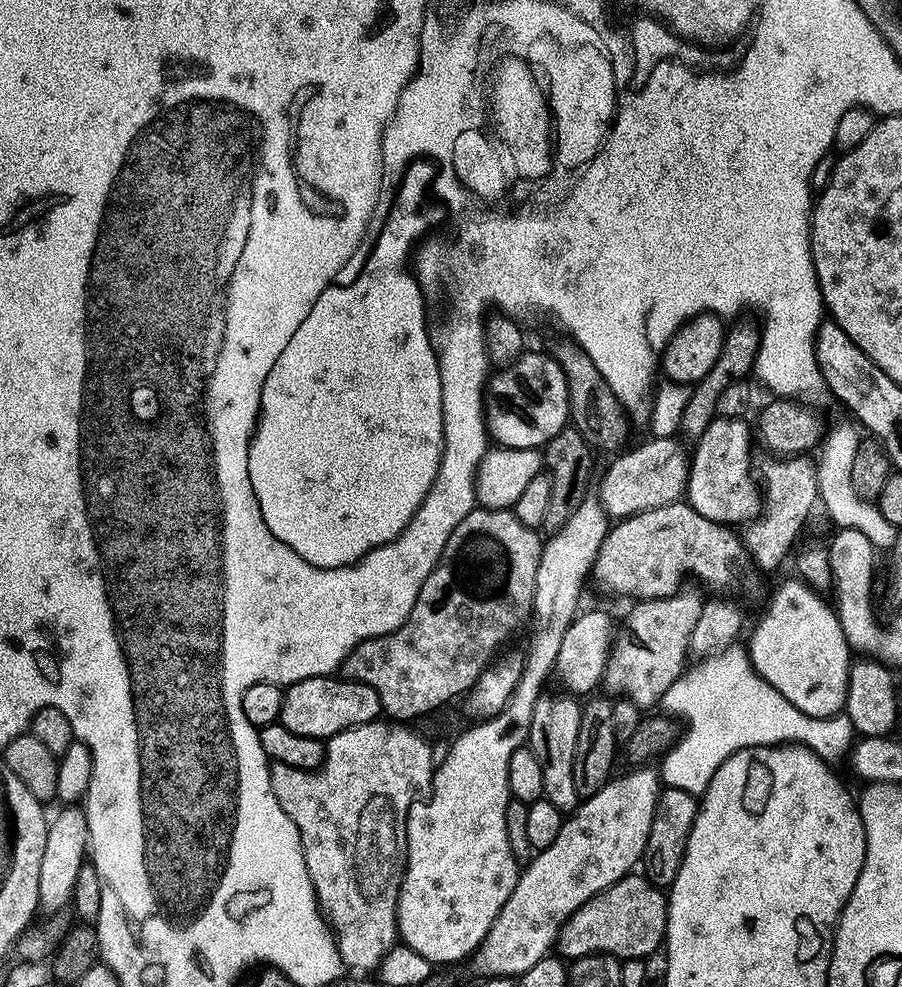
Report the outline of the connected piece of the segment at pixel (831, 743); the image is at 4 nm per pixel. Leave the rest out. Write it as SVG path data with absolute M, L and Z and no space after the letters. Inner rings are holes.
M747 647L726 648L715 656L701 659L698 664L700 665L693 672L685 671L674 681L670 690L666 690L662 701L665 713L671 714L673 717L685 716L688 719L688 729L685 732L683 729L678 743L663 753L662 759L659 761L661 764L658 764L658 775L667 787L693 794L703 794L708 788L710 778L716 773L718 765L743 748L755 750L767 748L769 744L803 745L805 748L811 748L822 759L829 762L837 762L836 760L842 759L843 756L845 759L851 753L858 733L847 715L841 714L826 720L819 720L802 714L802 710L798 710L798 706L786 702L786 698L782 698L782 694L778 694L778 690L774 690L774 686L770 686L756 673L756 668L748 656Z

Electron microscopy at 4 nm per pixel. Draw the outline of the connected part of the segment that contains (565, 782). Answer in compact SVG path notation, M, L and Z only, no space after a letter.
M566 694L542 696L535 704L531 719L529 747L539 760L543 774L543 797L560 812L570 814L579 807L580 797L574 787L574 754L577 750L578 725L581 721L581 703Z

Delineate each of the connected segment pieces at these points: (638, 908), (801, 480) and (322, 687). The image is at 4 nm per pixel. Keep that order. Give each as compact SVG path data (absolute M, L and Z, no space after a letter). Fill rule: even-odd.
M637 874L626 875L619 882L594 895L560 927L554 945L557 955L568 962L574 962L584 956L593 954L613 955L616 959L645 959L655 952L667 935L668 906L665 893L652 884L647 877Z
M808 454L774 458L762 470L762 513L748 522L742 532L744 546L752 562L760 569L778 567L801 532L806 518L819 499L817 461Z
M336 674L311 676L284 688L284 701L278 723L290 734L328 741L342 730L370 724L381 715L378 694L370 686L357 680L346 680Z

